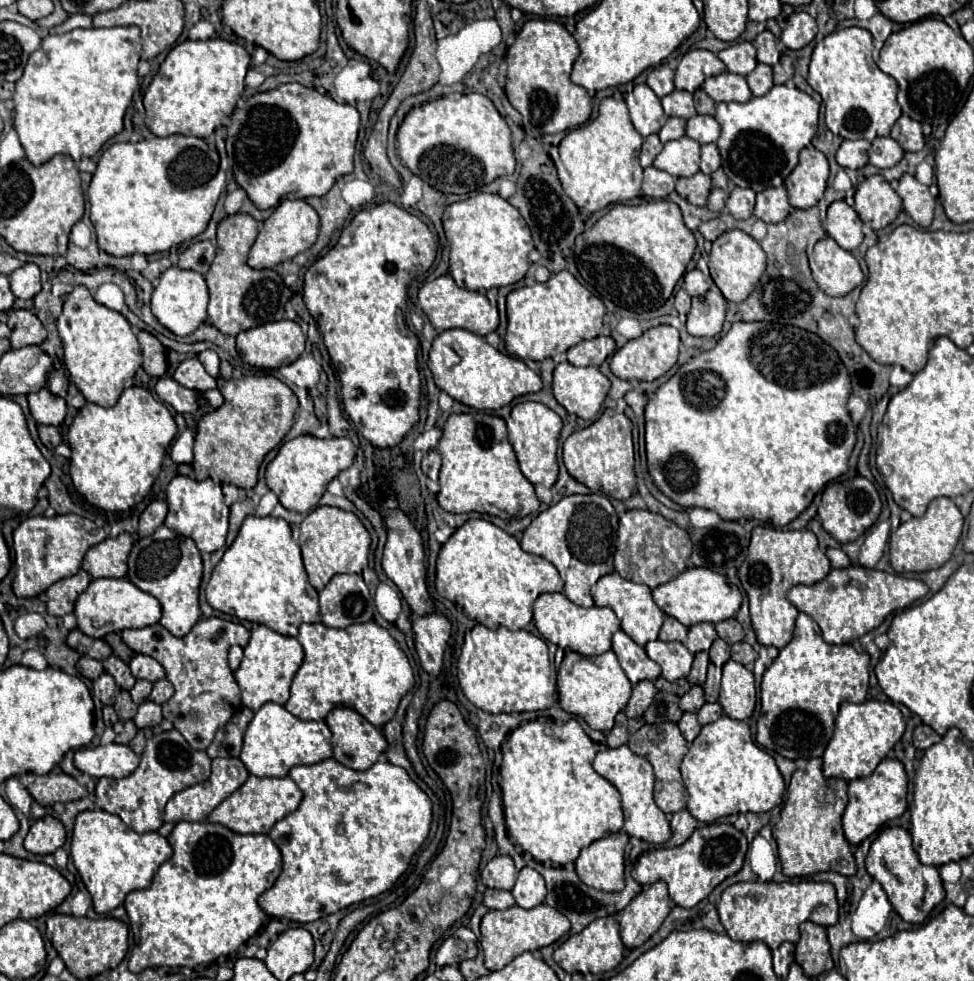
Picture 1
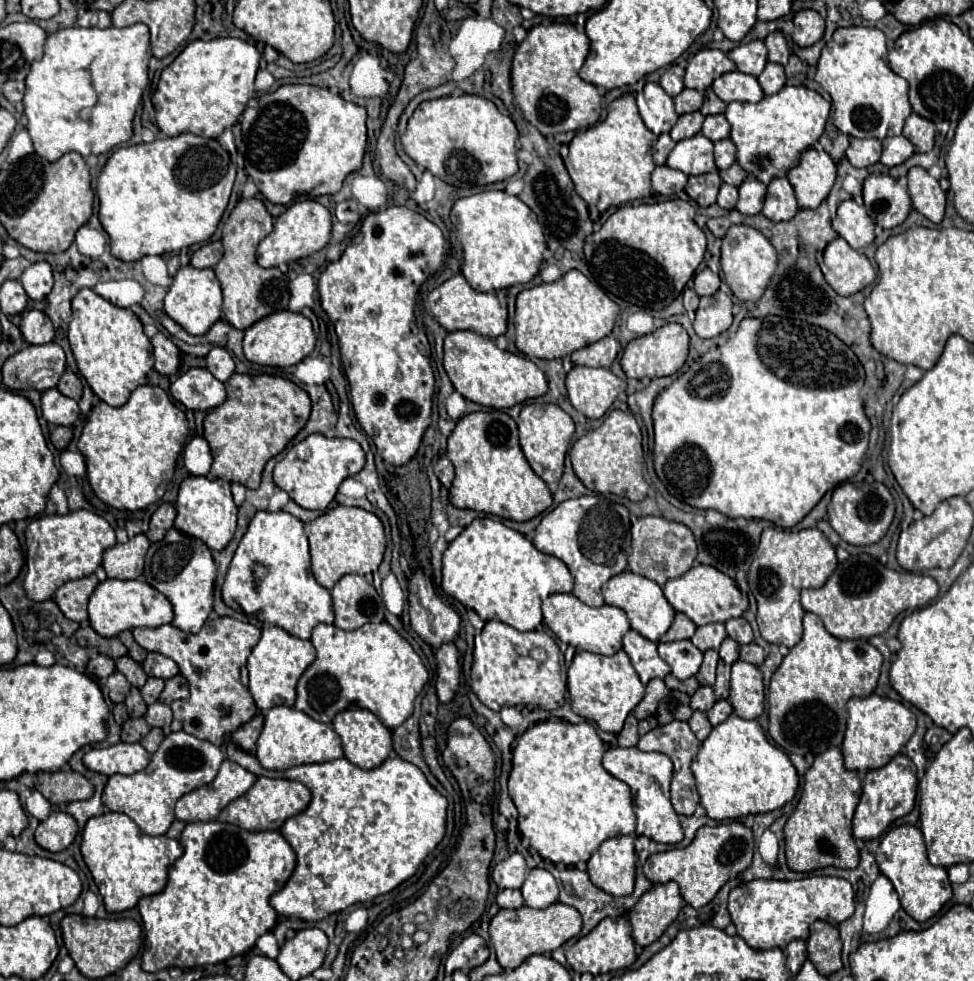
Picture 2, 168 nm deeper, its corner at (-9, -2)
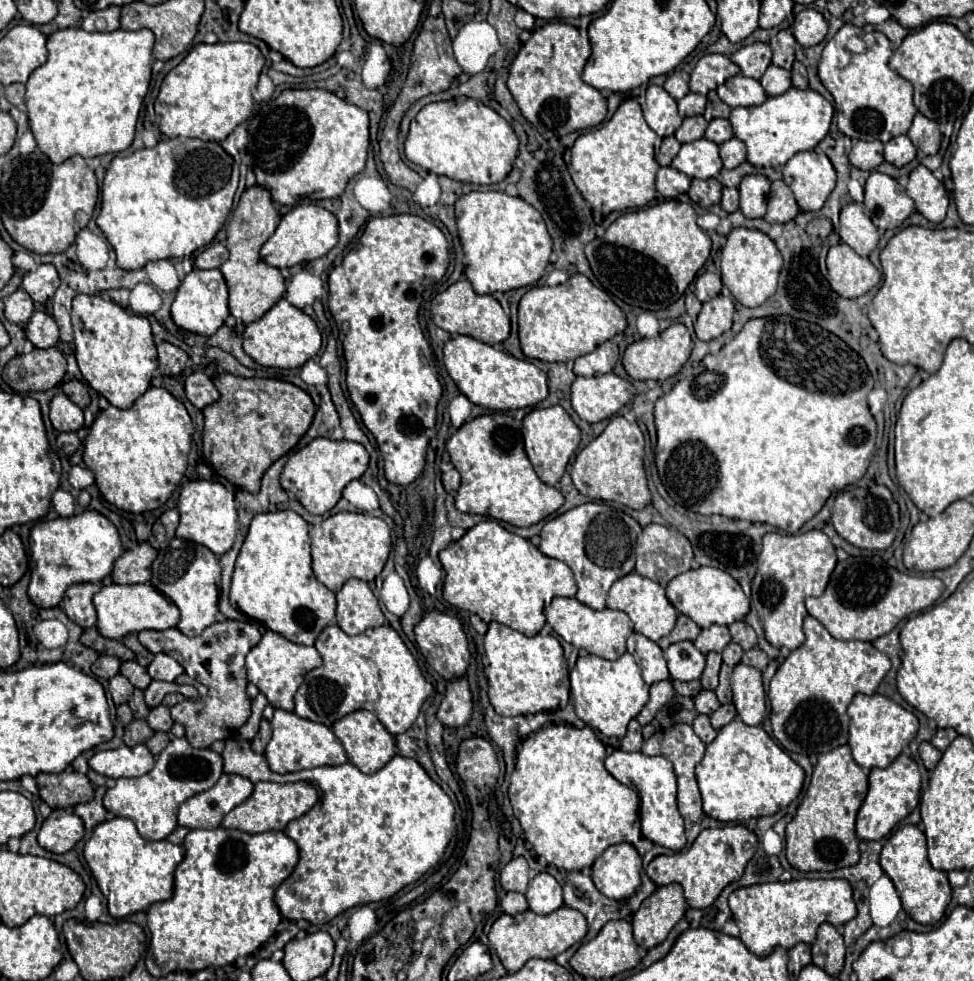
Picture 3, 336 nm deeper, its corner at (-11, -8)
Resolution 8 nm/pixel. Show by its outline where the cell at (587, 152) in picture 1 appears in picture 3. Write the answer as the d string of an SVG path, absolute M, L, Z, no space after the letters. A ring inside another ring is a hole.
M626 98L618 110L614 112L614 116L600 128L592 128L588 132L582 132L574 146L566 149L564 159L567 164L568 171L576 184L576 188L580 190L580 194L584 196L584 200L590 204L592 210L600 210L604 216L614 212L614 210L626 210L626 208L642 208L648 202L652 202L656 196L655 178L660 164L655 160L656 146L661 145L660 138L644 120L642 116L642 108L638 104L638 100L634 98Z

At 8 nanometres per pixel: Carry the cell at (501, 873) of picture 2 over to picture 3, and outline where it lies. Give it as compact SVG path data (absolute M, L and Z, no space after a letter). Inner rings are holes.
M522 856L512 858L500 874L500 884L506 892L510 892L510 890L526 892L526 888L528 888L528 862Z

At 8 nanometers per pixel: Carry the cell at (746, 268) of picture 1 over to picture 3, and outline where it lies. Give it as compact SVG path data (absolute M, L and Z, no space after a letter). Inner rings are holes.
M734 228L728 234L728 240L721 253L722 283L740 304L756 308L776 292L778 276L782 270L782 254L778 252L776 244L768 238L768 234L750 228Z

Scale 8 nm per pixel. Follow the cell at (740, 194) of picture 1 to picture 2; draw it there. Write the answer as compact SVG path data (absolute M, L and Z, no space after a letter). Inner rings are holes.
M746 178L738 190L740 190L740 198L738 198L736 210L740 214L746 214L746 216L760 214L762 202L766 196L766 186L762 182L758 182L756 178Z

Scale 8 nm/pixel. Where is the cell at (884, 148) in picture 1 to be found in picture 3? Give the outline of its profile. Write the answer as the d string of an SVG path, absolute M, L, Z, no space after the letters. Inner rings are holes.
M894 136L884 148L884 158L886 162L902 168L916 158L916 148L908 136Z

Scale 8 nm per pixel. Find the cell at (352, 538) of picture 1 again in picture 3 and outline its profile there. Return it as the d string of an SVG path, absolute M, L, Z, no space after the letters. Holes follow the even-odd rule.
M338 512L322 524L310 526L310 538L314 576L332 592L338 592L350 578L372 582L382 572L392 548L388 524L376 516L360 512Z

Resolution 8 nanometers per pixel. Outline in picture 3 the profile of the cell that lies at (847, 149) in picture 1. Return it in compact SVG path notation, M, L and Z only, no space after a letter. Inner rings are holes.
M880 140L856 142L850 150L850 162L860 170L874 170L878 164L884 162L884 144Z

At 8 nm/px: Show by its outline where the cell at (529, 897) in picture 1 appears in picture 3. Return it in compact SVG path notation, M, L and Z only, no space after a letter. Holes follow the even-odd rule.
M540 872L534 880L530 880L526 898L528 898L530 910L536 914L550 914L564 904L562 886L548 872Z

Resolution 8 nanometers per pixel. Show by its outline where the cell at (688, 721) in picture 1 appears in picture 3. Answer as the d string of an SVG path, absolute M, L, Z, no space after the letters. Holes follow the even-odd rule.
M700 714L700 716L694 720L692 728L694 728L694 732L698 734L698 738L700 738L704 744L710 744L710 742L716 738L716 730L712 728L710 718L708 718L706 714Z

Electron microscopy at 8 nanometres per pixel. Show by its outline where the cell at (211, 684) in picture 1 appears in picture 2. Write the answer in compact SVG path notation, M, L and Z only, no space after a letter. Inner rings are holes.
M214 618L214 620L206 620L206 624L202 626L202 630L198 634L186 634L172 624L164 624L158 628L134 628L132 634L134 634L134 640L144 650L160 652L160 654L172 658L178 664L180 674L188 680L190 696L186 700L172 702L174 718L182 722L184 732L188 732L196 738L208 740L214 746L222 746L226 734L232 734L234 730L238 730L242 724L246 724L256 714L256 704L254 704L248 688L242 686L242 682L240 682L240 668L246 664L252 648L260 640L260 628L258 626L254 626L250 622L240 622L234 618Z

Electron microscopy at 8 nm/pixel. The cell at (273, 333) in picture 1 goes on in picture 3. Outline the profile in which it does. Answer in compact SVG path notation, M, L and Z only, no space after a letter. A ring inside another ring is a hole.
M280 298L260 320L248 324L244 328L244 350L262 366L274 368L298 368L310 358L314 358L320 350L322 338L316 322L304 314L302 310L288 304L288 300Z

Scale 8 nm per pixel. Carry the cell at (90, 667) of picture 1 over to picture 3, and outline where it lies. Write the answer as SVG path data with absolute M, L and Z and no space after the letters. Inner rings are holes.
M100 654L98 660L92 664L92 674L100 680L110 680L112 676L116 676L120 672L120 660L116 656L108 656L108 654Z

